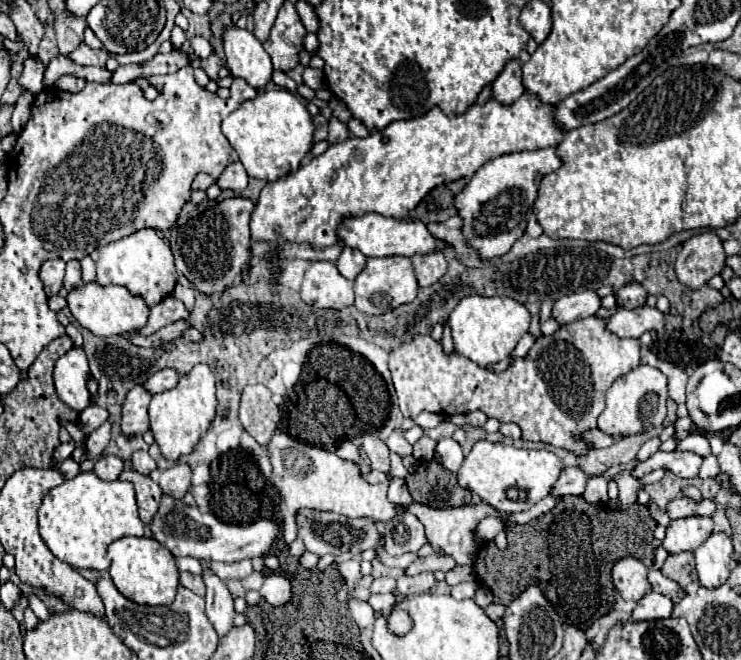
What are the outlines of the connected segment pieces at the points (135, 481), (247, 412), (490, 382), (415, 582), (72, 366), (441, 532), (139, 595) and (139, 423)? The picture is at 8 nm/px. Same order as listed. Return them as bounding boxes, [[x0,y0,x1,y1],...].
[[119,468,163,524],[239,384,279,446],[389,316,639,456],[397,572,437,596],[53,346,93,412],[409,502,503,566],[109,536,179,606],[121,386,151,436]]

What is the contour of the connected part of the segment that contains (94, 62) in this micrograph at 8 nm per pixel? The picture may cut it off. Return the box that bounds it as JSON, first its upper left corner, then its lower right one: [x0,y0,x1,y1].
[69,44,109,66]

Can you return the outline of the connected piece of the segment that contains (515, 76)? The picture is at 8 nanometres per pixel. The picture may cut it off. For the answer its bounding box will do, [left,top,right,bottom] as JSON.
[493,60,525,104]

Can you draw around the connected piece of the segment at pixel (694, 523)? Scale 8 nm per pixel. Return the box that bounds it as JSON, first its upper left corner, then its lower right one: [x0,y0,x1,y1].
[663,516,713,554]

